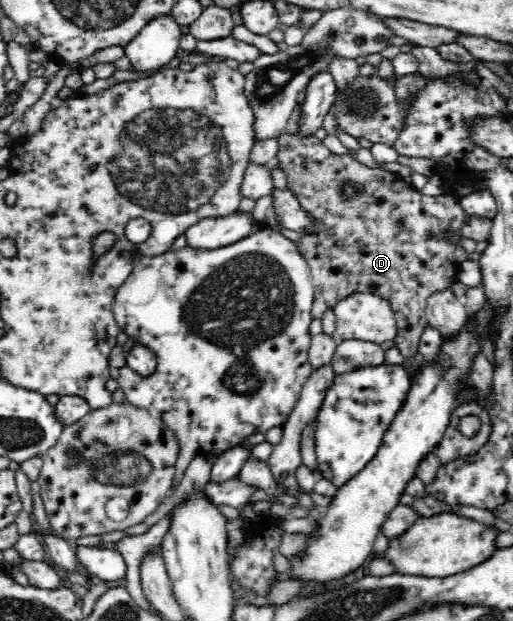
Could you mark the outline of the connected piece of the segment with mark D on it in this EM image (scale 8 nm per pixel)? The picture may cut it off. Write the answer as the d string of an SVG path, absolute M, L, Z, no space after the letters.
M283 134L277 138L279 151L275 158L275 168L279 168L283 171L286 177L286 189L295 195L295 199L299 201L299 205L303 207L303 210L309 213L313 226L307 228L305 232L298 232L299 240L293 241L299 249L299 253L305 259L305 264L309 265L309 277L313 283L313 306L311 308L311 318L321 318L324 312L329 309L334 309L338 302L341 302L344 298L347 298L353 293L371 293L382 296L385 300L389 301L391 308L394 312L396 325L398 328L396 334L396 346L401 352L401 355L405 359L409 360L415 353L419 351L420 347L420 336L427 326L428 322L425 320L425 304L427 298L431 294L441 292L442 290L449 289L449 286L453 284L456 278L458 263L455 261L455 248L457 242L461 245L463 236L460 234L461 227L464 225L466 214L461 205L459 205L459 198L454 197L451 194L442 194L437 196L424 195L422 192L419 193L411 184L407 183L404 178L395 172L389 170L382 170L381 168L369 168L365 163L357 161L353 156L349 154L334 154L330 152L315 136L313 137L297 137L297 135Z

